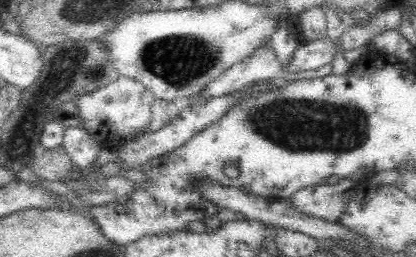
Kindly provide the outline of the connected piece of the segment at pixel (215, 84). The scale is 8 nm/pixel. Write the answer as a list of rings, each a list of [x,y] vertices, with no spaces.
[[[267,43],[267,47],[261,47],[257,49],[252,55],[246,60],[241,60],[239,63],[234,64],[231,68],[228,68],[221,76],[212,80],[207,87],[196,96],[193,96],[188,100],[189,105],[197,105],[206,101],[209,98],[223,98],[223,96],[233,96],[234,94],[239,94],[239,92],[244,92],[251,86],[251,84],[258,82],[259,80],[281,80],[286,83],[296,82],[301,79],[314,79],[328,76],[331,73],[331,64],[325,65],[319,70],[300,70],[299,72],[287,72],[285,68],[281,67],[281,63],[277,61],[275,53],[270,43]]]

